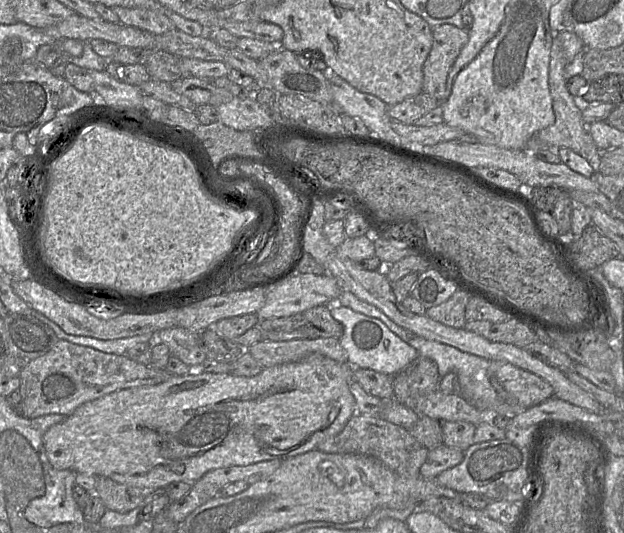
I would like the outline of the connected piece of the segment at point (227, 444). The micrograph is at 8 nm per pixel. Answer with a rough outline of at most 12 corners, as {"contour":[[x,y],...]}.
{"contour":[[318,353],[80,405],[57,470],[142,491],[315,450],[356,413]]}

